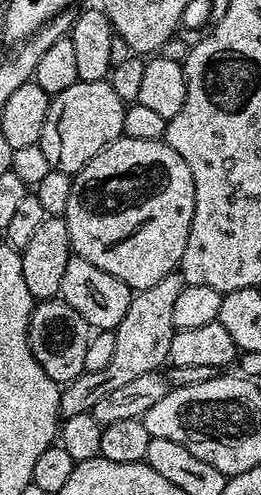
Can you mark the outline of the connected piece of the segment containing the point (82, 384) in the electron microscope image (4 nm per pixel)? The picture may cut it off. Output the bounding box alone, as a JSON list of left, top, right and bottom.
[60,271,183,418]

